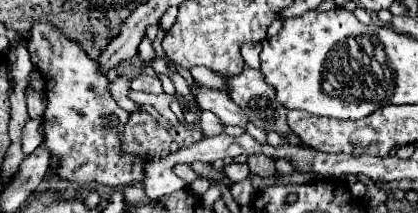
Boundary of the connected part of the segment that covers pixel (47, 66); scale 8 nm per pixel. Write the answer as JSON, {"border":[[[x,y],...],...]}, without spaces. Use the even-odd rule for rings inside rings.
{"border":[[[38,23],[28,37],[28,51],[34,67],[46,79],[44,147],[58,159],[56,175],[78,185],[122,189],[144,179],[144,157],[122,153],[122,135],[130,113],[116,105],[108,91],[108,77],[100,71],[76,41],[60,35],[50,23]],[[56,81],[56,87],[54,87]]]}

